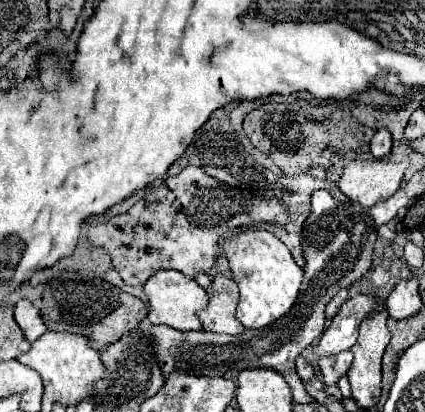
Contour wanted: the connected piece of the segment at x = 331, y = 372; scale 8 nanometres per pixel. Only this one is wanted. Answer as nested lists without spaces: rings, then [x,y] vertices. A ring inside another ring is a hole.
[[[344,351],[334,357],[320,357],[318,365],[322,371],[322,381],[326,385],[334,385],[344,373],[348,373],[352,365],[352,351]]]

